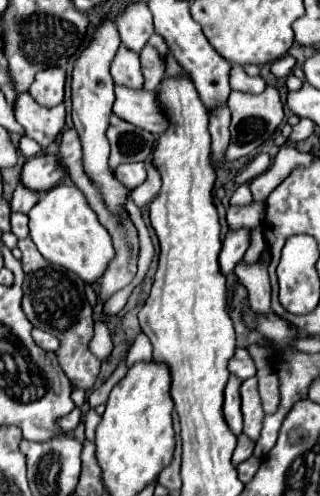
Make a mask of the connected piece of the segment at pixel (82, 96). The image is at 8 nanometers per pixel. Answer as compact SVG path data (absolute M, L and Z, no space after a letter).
M104 18L96 26L90 44L78 56L74 64L74 72L72 72L72 120L74 120L74 128L80 134L82 148L84 148L84 168L88 170L88 176L96 182L96 186L100 188L106 206L114 212L124 210L126 196L128 196L126 186L122 186L116 180L114 172L108 168L110 144L106 138L108 118L112 114L112 104L114 104L114 80L110 76L110 62L116 56L116 48L120 46L120 42L122 40L118 36L116 24L110 18Z

